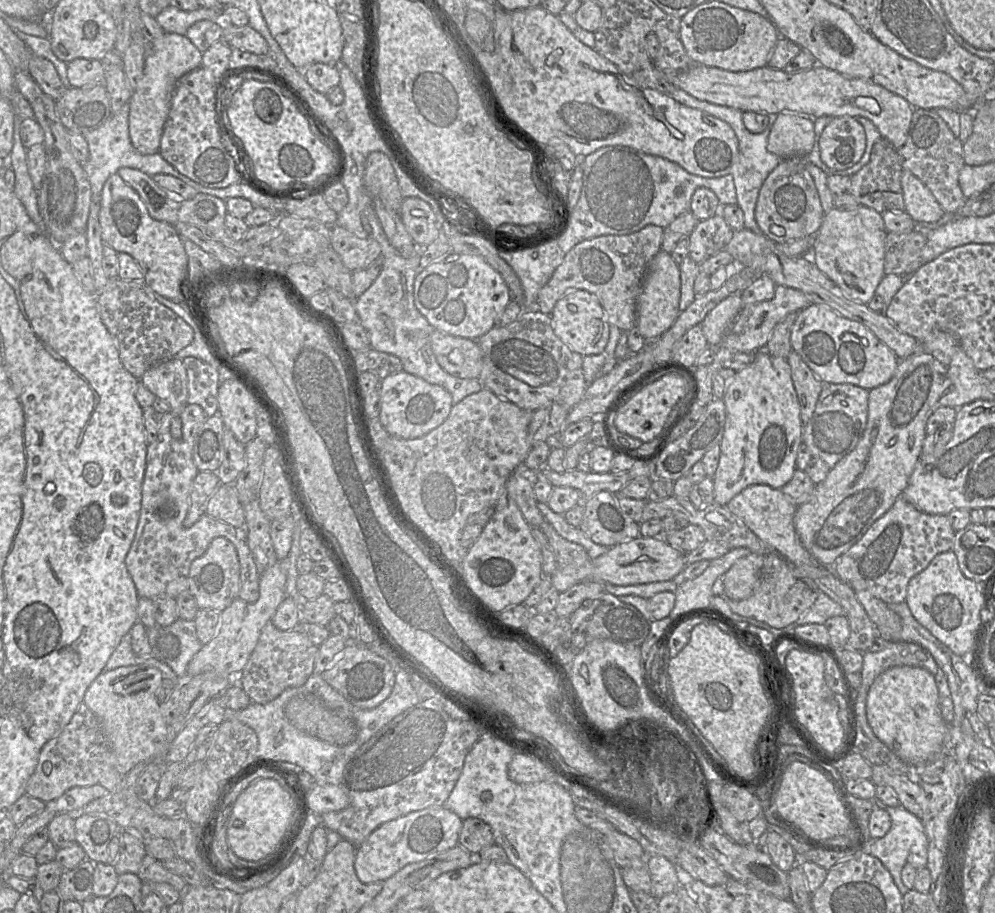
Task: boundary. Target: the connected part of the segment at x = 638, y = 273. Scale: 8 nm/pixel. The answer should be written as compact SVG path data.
M647 225L631 234L604 235L579 242L567 252L562 263L538 291L536 309L549 315L564 294L582 289L597 297L610 325L629 331L636 326L636 297L650 262L661 250L663 229Z

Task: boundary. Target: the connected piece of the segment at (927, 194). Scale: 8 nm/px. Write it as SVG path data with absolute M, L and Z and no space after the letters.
M904 169L901 177L905 211L916 223L934 223L945 211L931 191L909 170Z

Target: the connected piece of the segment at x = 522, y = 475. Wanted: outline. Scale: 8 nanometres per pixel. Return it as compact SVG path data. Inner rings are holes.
M522 465L512 472L505 486L530 527L539 527L545 521L533 490L536 481L536 472Z

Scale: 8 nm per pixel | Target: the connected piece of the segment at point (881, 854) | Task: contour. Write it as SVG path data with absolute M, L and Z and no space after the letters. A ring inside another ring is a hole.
M874 797L870 799L878 808L885 810L891 818L891 828L888 833L879 839L869 840L867 847L863 852L868 853L877 859L879 859L886 869L891 874L895 885L902 895L906 894L910 889L907 888L901 878L902 868L907 863L907 857L910 854L912 846L924 846L927 847L928 852L928 841L925 834L925 829L920 819L915 815L900 807L889 807L886 806L880 799Z

